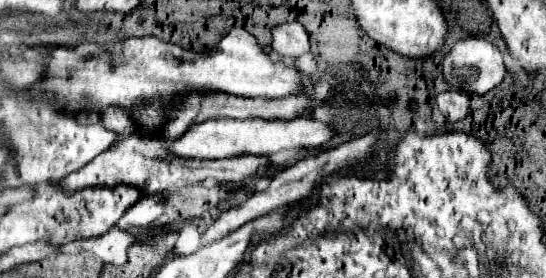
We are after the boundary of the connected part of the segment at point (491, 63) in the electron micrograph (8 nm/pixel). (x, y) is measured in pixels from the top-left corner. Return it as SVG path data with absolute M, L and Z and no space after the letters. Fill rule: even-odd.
M470 38L470 40L462 40L458 42L446 56L444 56L444 78L448 80L450 86L464 90L464 92L474 92L474 94L486 94L488 90L496 88L508 74L506 66L504 66L504 56L498 50L498 46L494 46L492 42L484 40L484 38ZM466 68L480 68L474 70L474 74L468 74Z

